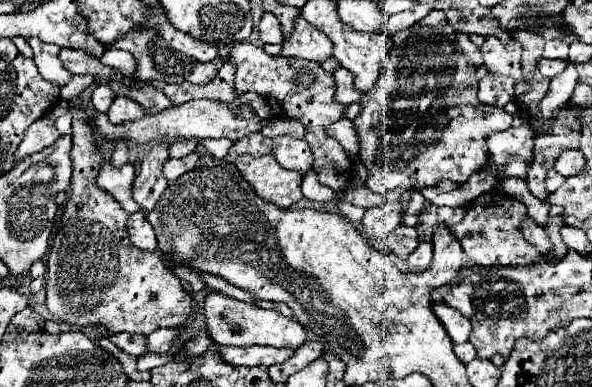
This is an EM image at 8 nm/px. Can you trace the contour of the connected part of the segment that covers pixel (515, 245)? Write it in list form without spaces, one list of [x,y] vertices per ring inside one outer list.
[[[488,194],[476,198],[466,208],[466,214],[460,224],[452,226],[452,234],[462,244],[466,256],[474,260],[480,266],[524,266],[524,264],[542,264],[542,262],[556,262],[562,260],[568,252],[566,244],[562,244],[562,218],[560,216],[548,216],[548,222],[542,226],[544,232],[550,236],[550,242],[554,244],[554,252],[550,256],[538,256],[538,248],[530,246],[526,238],[522,238],[522,228],[518,230],[518,224],[526,220],[526,208],[524,204],[516,202],[515,198],[506,196],[493,197],[488,202]]]

